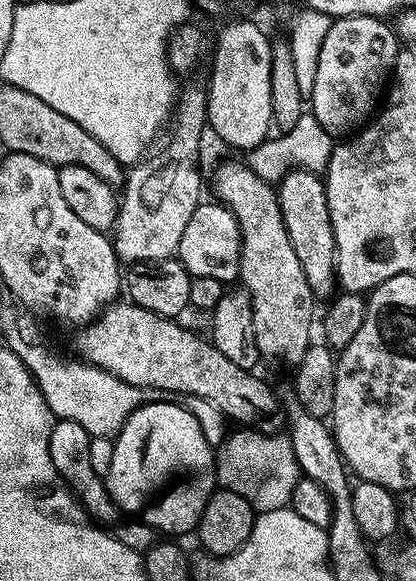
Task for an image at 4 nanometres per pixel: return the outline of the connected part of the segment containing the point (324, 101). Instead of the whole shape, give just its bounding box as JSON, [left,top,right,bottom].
[309,16,400,136]

